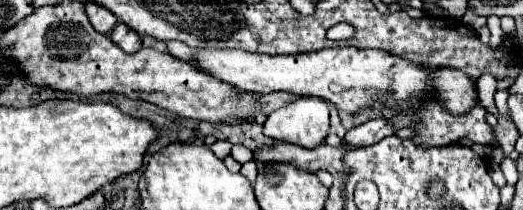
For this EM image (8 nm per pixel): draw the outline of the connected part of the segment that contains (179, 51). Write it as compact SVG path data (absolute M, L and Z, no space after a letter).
M166 41L167 51L176 58L184 60L190 64L194 64L192 60L192 54L194 49L190 48L186 44L180 41Z

